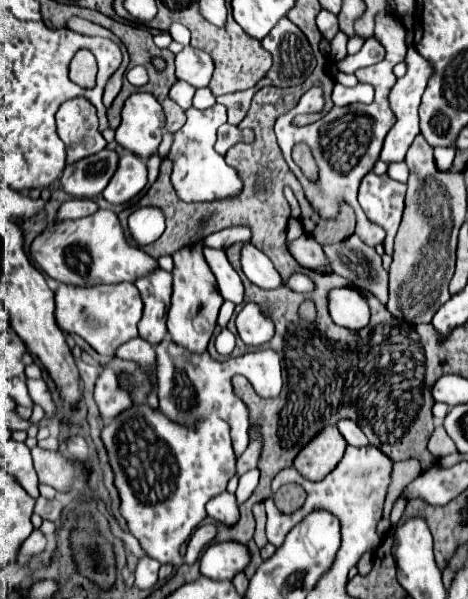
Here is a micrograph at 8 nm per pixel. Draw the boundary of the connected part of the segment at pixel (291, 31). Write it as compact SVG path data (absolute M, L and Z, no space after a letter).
M281 18L281 20L275 24L275 28L269 32L269 36L265 36L265 38L261 40L261 46L273 56L273 64L271 64L267 76L257 84L257 88L267 86L267 84L271 84L271 86L281 86L281 88L283 88L283 86L301 84L301 82L305 82L305 78L307 78L307 76L313 72L313 68L315 68L315 56L313 56L313 50L311 50L311 46L309 46L305 34L303 34L293 22L289 22L287 18Z

